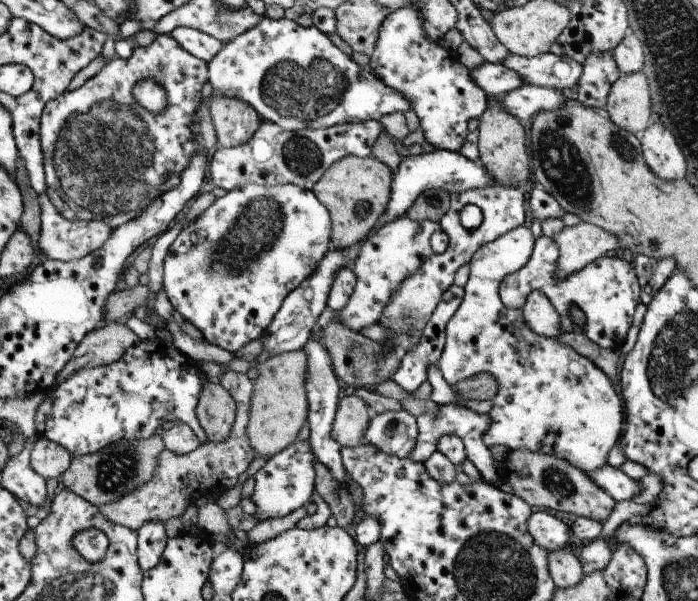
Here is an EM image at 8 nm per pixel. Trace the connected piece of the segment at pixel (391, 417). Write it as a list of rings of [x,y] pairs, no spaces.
[[[402,408],[373,415],[364,440],[386,454],[403,459],[413,451],[417,436],[417,417]]]

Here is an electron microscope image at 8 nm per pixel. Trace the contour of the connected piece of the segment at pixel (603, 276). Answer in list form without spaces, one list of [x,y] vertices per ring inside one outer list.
[[[544,234],[538,236],[528,262],[520,270],[506,276],[500,283],[501,301],[508,308],[521,312],[529,294],[533,290],[540,290],[558,311],[563,332],[574,330],[569,307],[577,306],[586,317],[581,331],[598,346],[619,351],[630,330],[635,308],[641,303],[641,288],[630,258],[622,253],[606,254],[561,279],[555,277],[558,256],[555,240]]]

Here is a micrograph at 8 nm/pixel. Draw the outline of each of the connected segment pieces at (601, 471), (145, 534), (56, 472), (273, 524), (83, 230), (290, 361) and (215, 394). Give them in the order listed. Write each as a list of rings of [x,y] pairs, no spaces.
[[[608,463],[586,474],[615,501],[631,500],[631,496],[639,491],[637,481],[630,479],[622,470]]]
[[[162,521],[145,522],[137,533],[137,561],[140,568],[147,571],[158,564],[169,538]]]
[[[39,437],[31,450],[32,468],[45,479],[58,478],[71,465],[73,456],[57,442]]]
[[[302,505],[295,511],[292,511],[288,516],[259,522],[251,531],[247,532],[247,540],[249,544],[260,544],[272,540],[279,534],[284,534],[284,532],[295,529],[298,521],[302,520],[305,516],[306,505]]]
[[[40,193],[41,229],[37,240],[37,250],[55,261],[71,261],[84,258],[93,250],[99,249],[114,230],[104,221],[69,221],[52,204],[46,193]]]
[[[303,349],[286,351],[272,355],[265,362],[256,363],[254,366],[258,369],[258,377],[252,380],[247,435],[256,454],[270,458],[294,443],[302,424],[307,420],[307,354]]]
[[[206,379],[195,413],[208,441],[220,442],[229,437],[236,411],[233,396],[219,382]]]

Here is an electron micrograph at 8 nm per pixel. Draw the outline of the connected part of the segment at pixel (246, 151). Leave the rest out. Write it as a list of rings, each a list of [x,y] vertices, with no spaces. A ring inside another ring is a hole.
[[[365,120],[364,122],[349,122],[337,124],[325,129],[305,129],[300,131],[282,130],[276,123],[263,121],[261,127],[256,130],[254,136],[248,142],[235,147],[218,147],[210,160],[210,178],[215,186],[224,190],[242,188],[247,184],[257,184],[265,187],[292,183],[303,189],[312,190],[313,184],[341,158],[348,155],[356,155],[362,158],[372,156],[374,143],[380,133],[384,131],[382,123],[377,120]]]

